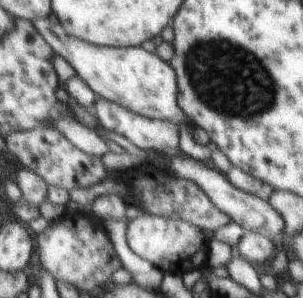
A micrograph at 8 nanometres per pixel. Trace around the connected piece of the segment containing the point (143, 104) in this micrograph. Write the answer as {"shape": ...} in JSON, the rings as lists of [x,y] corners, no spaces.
{"shape":[[[36,18],[32,24],[98,98],[103,97],[148,119],[166,119],[174,125],[185,123],[187,127],[191,126],[178,105],[177,77],[168,61],[141,47],[108,47],[77,37],[58,38],[50,33],[48,18]]]}

